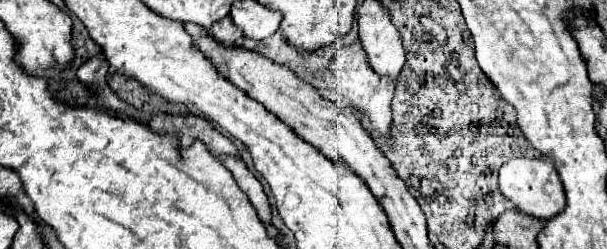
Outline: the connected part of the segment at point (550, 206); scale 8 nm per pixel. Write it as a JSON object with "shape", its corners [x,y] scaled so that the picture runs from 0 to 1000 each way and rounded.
{"shape":[[[845,635],[845,643],[832,651],[829,675],[822,683],[822,763],[858,851],[868,851],[868,859],[891,876],[891,884],[904,884],[931,835],[931,755],[921,723],[914,659],[901,635],[888,635],[888,643]]]}

